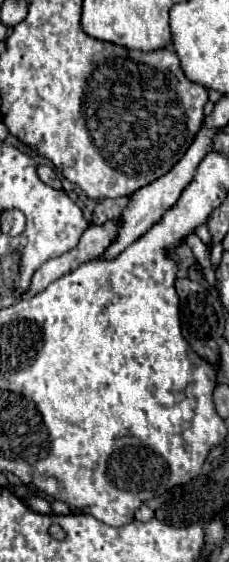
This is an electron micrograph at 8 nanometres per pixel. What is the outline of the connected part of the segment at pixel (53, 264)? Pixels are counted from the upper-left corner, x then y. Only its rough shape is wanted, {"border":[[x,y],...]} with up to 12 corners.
{"border":[[119,218],[91,224],[79,244],[33,274],[23,296],[101,258],[119,234]]}

